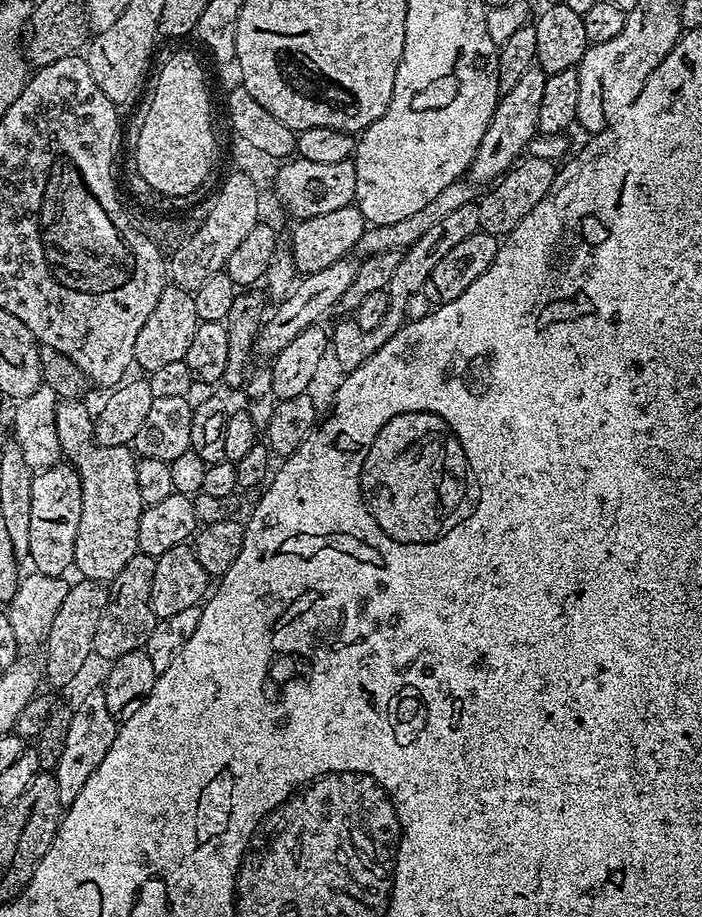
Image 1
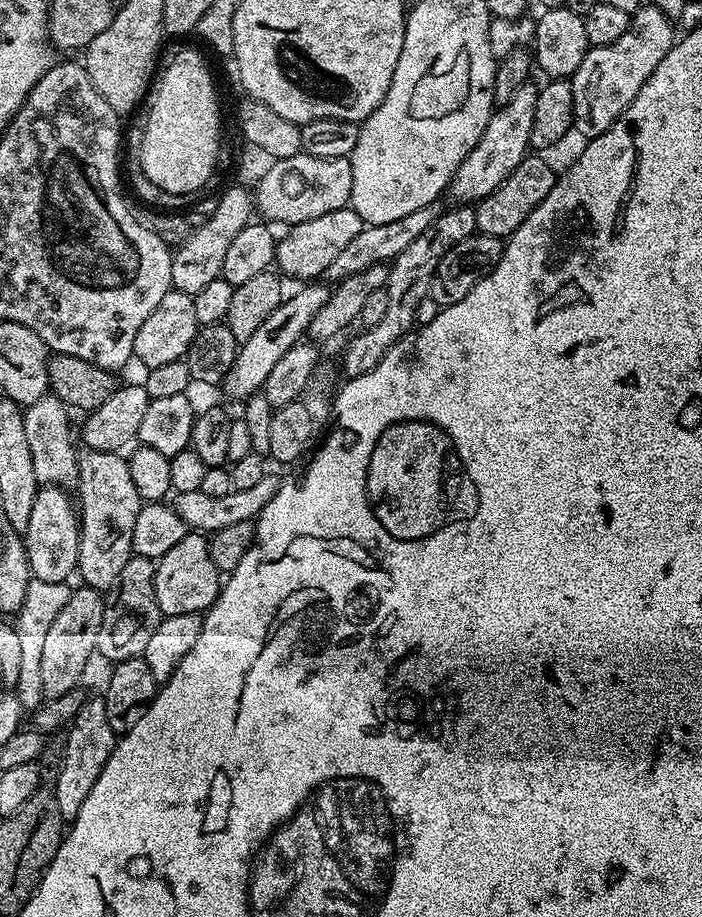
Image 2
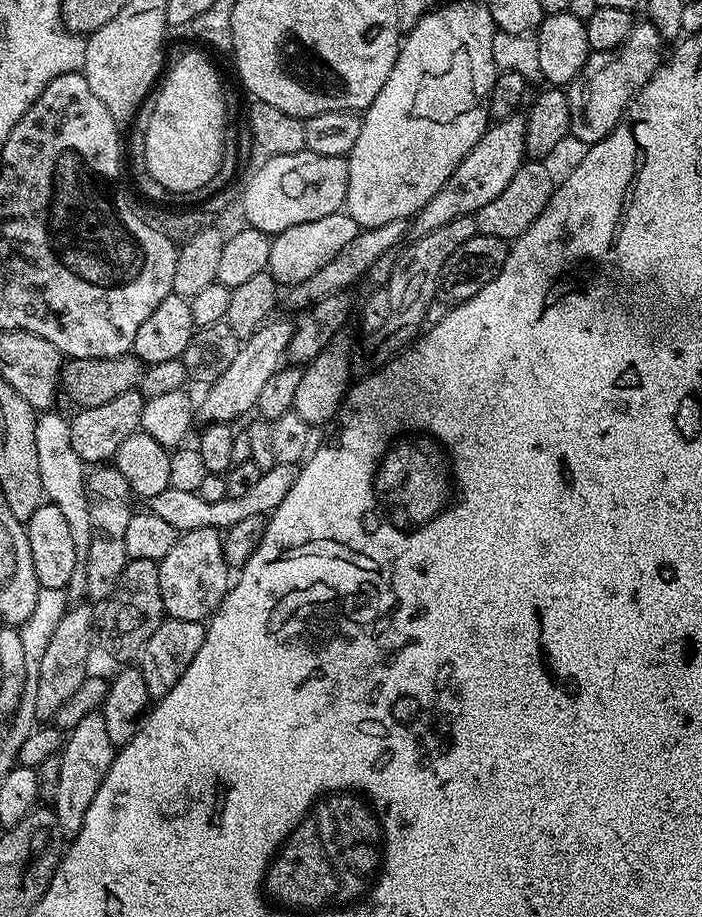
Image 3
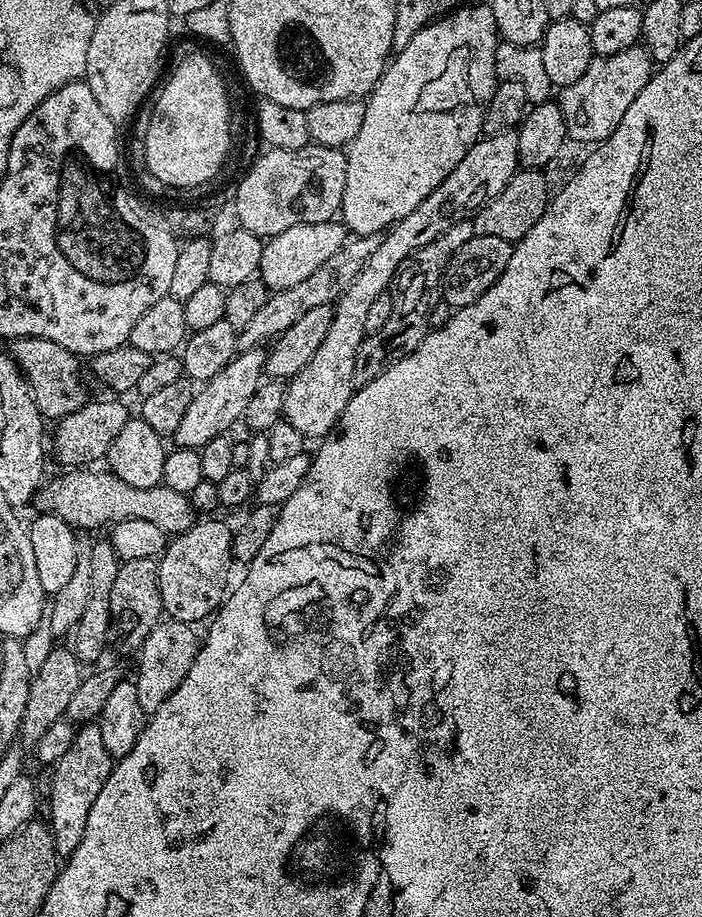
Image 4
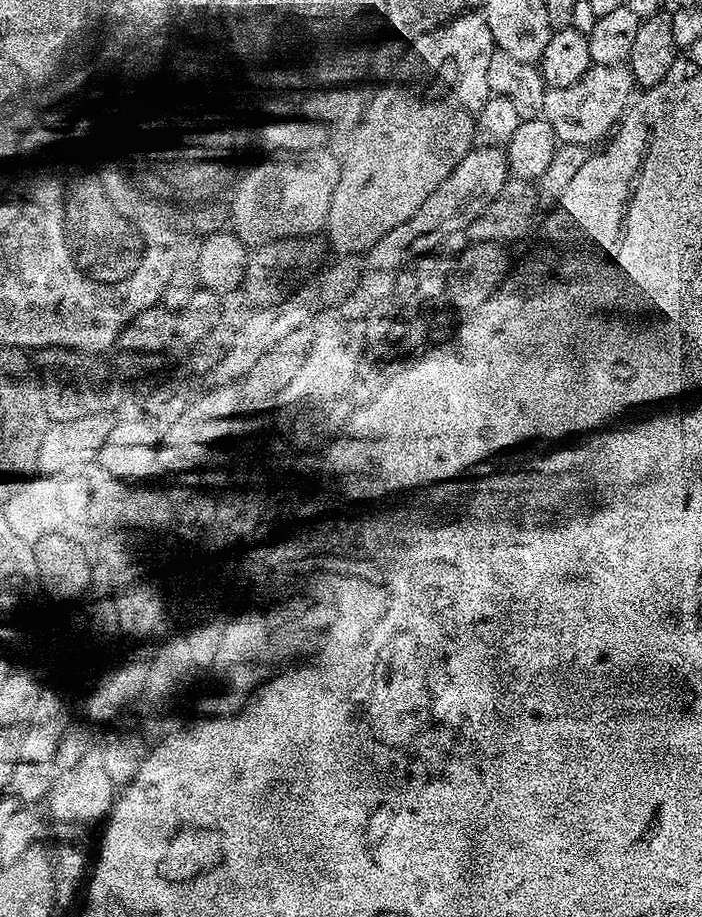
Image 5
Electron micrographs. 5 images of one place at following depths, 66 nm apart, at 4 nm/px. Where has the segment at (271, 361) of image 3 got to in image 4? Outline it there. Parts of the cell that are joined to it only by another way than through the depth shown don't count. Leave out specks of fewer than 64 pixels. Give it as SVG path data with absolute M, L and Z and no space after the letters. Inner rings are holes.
M263 347L249 348L241 351L222 370L222 374L214 374L203 385L204 388L195 393L190 402L189 408L186 409L186 415L182 418L181 425L174 433L174 440L181 448L201 448L210 442L210 438L218 438L225 435L237 423L243 421L246 406L256 397L256 391L262 386L266 373L264 362L266 352ZM261 379L261 380L260 380Z

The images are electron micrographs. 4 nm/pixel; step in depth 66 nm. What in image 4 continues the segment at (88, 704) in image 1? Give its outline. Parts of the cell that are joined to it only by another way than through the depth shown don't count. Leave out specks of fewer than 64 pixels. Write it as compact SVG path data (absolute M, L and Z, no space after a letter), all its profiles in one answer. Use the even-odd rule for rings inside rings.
M89 722L76 728L76 737L72 748L62 754L62 758L51 769L52 798L47 801L46 808L52 815L50 827L54 834L54 842L61 857L71 856L86 834L86 818L90 818L90 810L98 798L106 778L110 778L114 761L106 750L99 723Z

